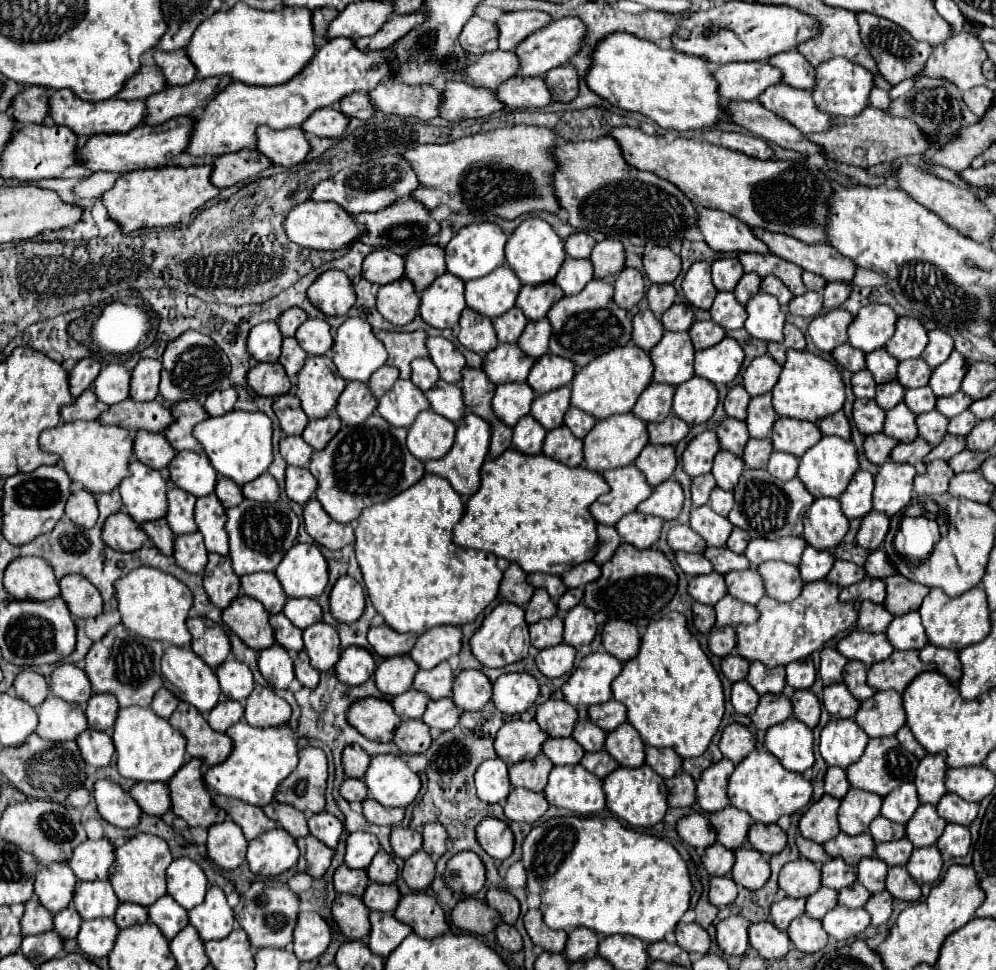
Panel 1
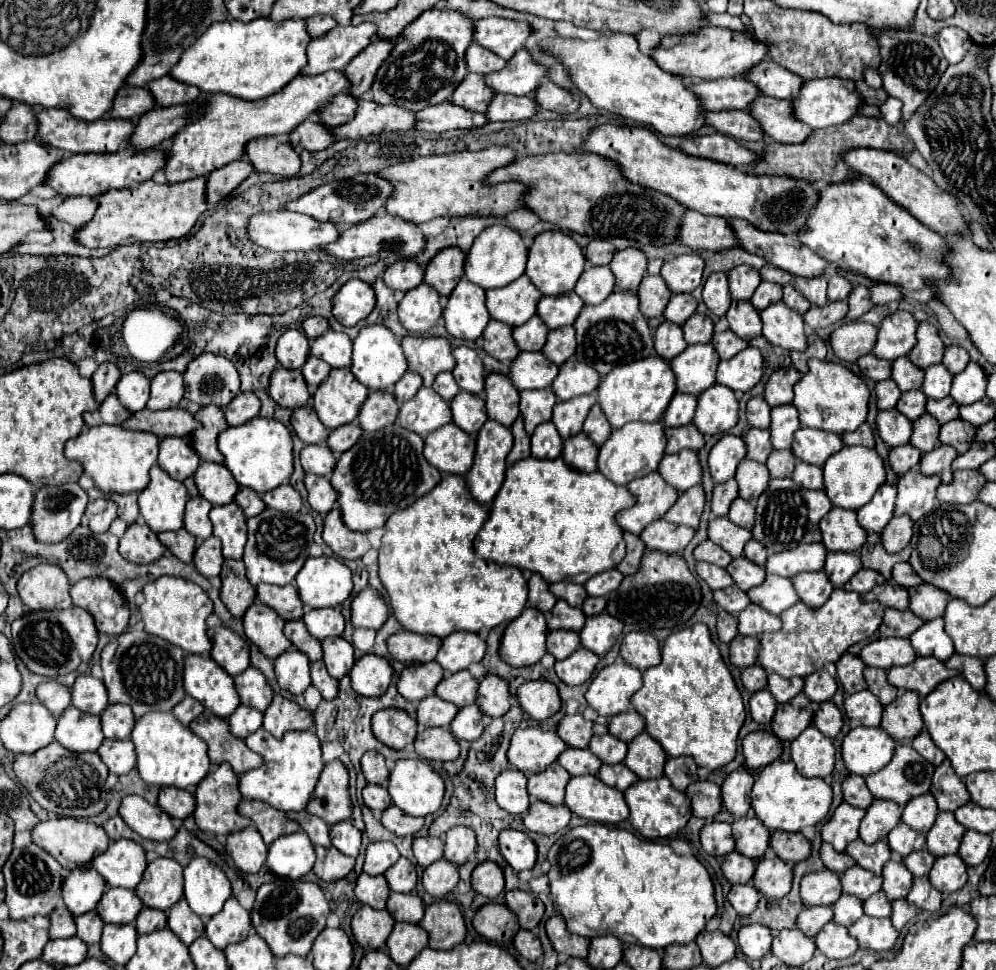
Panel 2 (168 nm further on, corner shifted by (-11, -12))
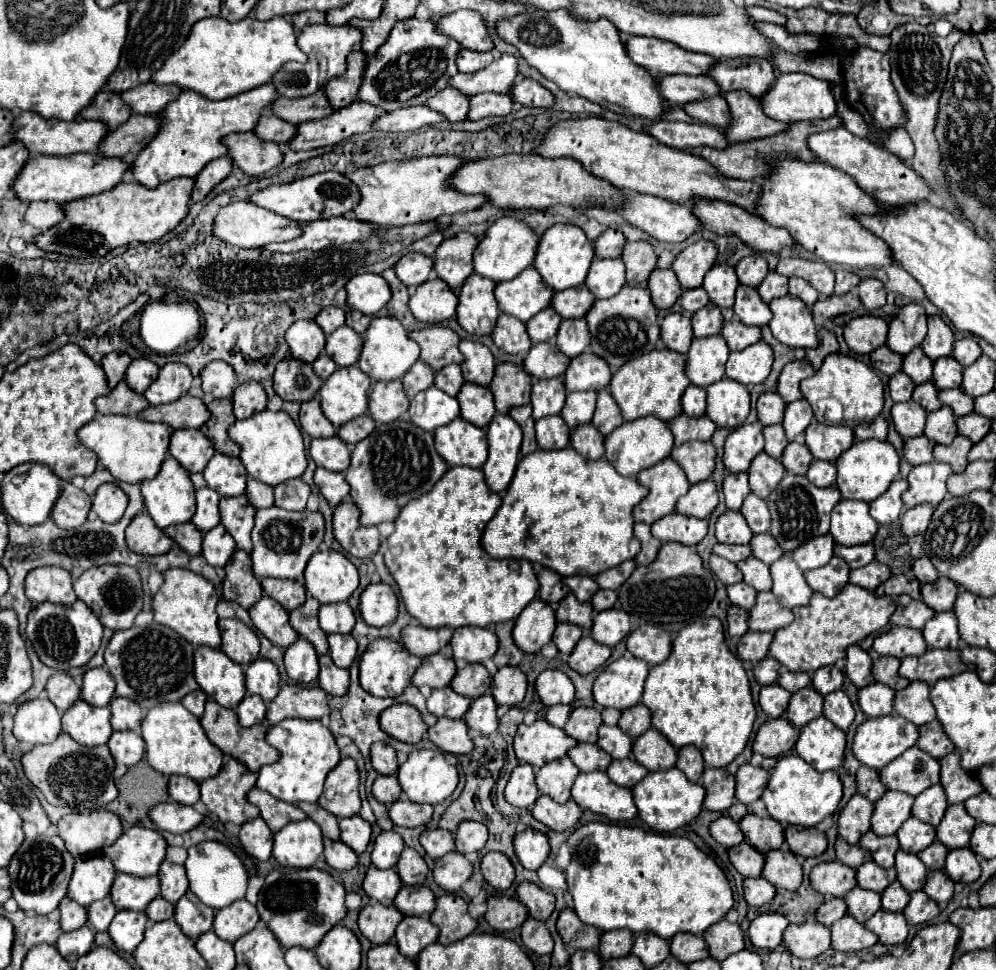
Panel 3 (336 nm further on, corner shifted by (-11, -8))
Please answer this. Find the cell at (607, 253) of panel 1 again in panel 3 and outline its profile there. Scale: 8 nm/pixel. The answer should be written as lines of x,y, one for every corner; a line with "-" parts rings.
636,241
626,243
622,251
622,261
626,265
626,283
640,285
648,279
648,275
656,269
656,253
650,243

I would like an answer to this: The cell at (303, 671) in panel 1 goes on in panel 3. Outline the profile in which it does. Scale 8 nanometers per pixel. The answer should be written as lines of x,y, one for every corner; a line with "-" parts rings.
320,655
320,675
318,675
318,685
324,689
328,695
344,695
350,685
350,675
348,669
340,669
332,663
330,655

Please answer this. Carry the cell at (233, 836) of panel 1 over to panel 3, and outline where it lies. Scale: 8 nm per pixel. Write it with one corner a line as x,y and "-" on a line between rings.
256,817
254,821
248,821
240,827
240,843
244,847
244,851
258,859
258,861
268,861
272,855
272,831
268,829
268,825
264,823
262,817

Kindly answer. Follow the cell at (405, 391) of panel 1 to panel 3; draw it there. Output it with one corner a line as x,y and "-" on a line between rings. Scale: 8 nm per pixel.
430,387
426,391
420,391
414,397
414,403
422,407
422,413
416,415
412,411
410,421
414,425
418,425
420,429
424,429
424,431
434,431
436,427
446,425
452,419
456,419
458,413
460,413
458,401
454,397
450,397
448,393
436,389
436,387

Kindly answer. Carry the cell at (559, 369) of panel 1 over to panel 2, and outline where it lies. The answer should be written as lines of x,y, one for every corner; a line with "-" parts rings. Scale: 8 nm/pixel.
572,357
560,367
560,373
556,375
556,379
552,383
552,391
556,393
556,397
566,401
566,399
572,399
578,395
592,393
592,391
596,391
598,385
600,385
598,371

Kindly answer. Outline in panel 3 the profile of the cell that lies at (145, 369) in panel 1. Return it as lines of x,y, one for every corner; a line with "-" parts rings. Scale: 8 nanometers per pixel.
166,363
160,369
158,379
146,389
144,397
148,399
150,405
172,403
178,397
186,395
186,391
190,389
190,383
192,383
192,373
186,365

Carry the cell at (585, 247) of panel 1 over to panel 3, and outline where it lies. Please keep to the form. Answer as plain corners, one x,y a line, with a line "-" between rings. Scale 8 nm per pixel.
606,229
596,241
594,241
594,253
596,257
620,257
622,247
626,239
616,229

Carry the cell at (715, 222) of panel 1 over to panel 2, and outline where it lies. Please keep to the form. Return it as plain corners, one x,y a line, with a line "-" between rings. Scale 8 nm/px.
684,211
680,217
678,239
692,251
720,251
738,245
734,231
722,217
708,217
696,211

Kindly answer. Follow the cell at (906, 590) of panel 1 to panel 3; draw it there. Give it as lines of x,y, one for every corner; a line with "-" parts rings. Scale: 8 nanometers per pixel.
938,577
934,583
922,585
922,601
938,611
950,611
958,597
958,585
946,577

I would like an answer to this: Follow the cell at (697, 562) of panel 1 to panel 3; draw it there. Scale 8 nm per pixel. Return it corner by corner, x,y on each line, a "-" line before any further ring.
712,555
708,565
724,585
734,585
734,583
742,581
742,573
738,571
738,567
734,563
718,557
718,555

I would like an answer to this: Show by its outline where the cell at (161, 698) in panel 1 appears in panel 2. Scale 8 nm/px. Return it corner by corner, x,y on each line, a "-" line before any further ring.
186,695
184,701
180,701
180,705
176,705
176,709
172,709
172,713
182,721
182,725
190,725
190,721
194,721
202,711
204,711
202,703
190,695

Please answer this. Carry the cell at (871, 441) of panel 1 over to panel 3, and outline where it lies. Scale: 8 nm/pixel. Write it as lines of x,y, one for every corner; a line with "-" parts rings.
914,437
914,439
906,439
904,441
904,449
902,455
910,465
920,465
920,463
930,463
932,457
932,447
934,441
926,439
926,437

